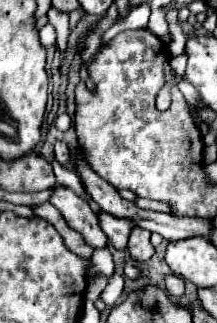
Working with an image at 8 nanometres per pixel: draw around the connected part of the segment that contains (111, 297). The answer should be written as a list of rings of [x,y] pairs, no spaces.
[[[113,273],[109,285],[107,285],[105,291],[101,293],[101,299],[103,299],[103,303],[105,303],[107,307],[115,307],[117,301],[119,301],[119,297],[121,297],[121,293],[123,293],[123,277],[117,275],[117,273]]]

